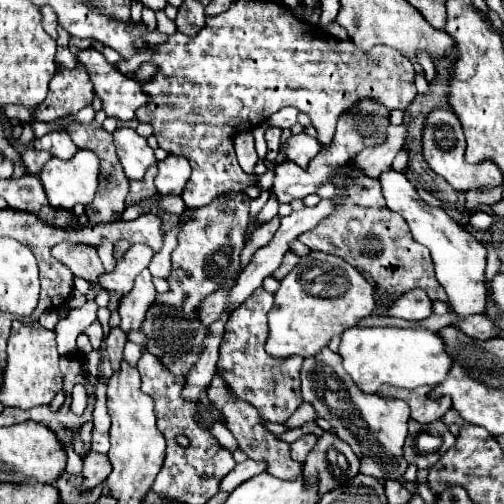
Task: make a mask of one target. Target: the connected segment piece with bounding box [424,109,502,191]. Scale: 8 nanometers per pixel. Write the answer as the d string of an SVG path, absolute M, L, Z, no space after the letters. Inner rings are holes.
M436 109L430 113L424 129L424 159L434 173L444 177L456 191L490 189L502 185L502 171L494 163L468 165L464 161L464 137L460 137L460 121L454 111Z

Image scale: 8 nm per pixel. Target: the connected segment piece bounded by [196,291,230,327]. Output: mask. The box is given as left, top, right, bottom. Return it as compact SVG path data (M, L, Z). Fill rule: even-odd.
M216 291L216 293L208 295L204 301L200 301L200 305L196 309L196 315L206 327L210 323L214 323L214 319L218 319L218 315L222 313L222 307L224 307L224 301L226 301L228 293L230 291Z

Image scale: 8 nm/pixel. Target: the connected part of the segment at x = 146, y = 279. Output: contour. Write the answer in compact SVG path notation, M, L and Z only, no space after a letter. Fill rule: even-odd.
M144 269L134 283L134 289L130 295L124 295L118 307L120 313L120 329L128 335L130 331L140 331L144 323L146 309L156 301L156 289L152 283L152 275L148 269Z

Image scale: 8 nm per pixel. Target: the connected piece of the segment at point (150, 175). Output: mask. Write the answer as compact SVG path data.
M152 165L150 169L146 171L146 179L130 181L130 193L128 193L126 205L132 205L132 203L136 203L136 201L142 201L142 199L148 199L148 197L154 197L154 195L156 195L154 179L157 173L157 166Z

